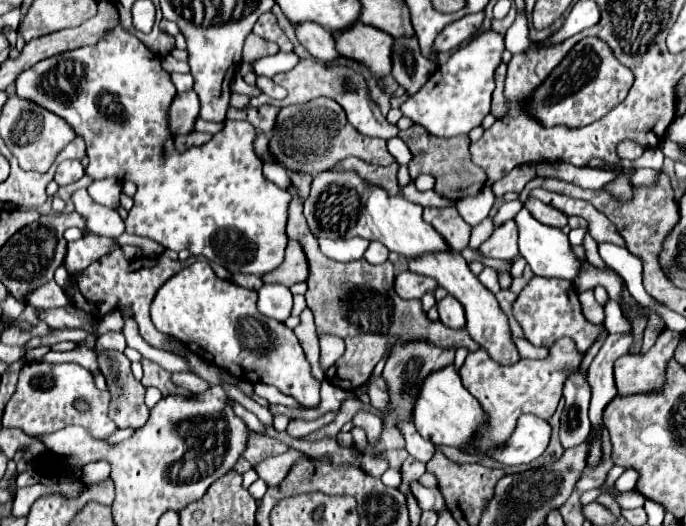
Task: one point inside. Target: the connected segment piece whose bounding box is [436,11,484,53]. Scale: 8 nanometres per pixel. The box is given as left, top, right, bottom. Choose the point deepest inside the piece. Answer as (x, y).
(454, 35)

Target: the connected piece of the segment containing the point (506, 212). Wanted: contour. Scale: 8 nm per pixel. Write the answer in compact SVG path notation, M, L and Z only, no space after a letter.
M514 199L514 201L506 201L500 205L500 211L494 215L494 223L496 225L502 225L504 221L516 217L516 213L522 209L522 201L520 199Z

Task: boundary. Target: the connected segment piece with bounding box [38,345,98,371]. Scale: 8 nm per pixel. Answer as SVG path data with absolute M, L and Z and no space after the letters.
M76 347L68 353L58 353L58 351L50 350L50 353L46 353L42 359L38 362L47 363L76 363L88 371L98 371L98 365L96 365L96 357L94 357L94 351L90 347Z

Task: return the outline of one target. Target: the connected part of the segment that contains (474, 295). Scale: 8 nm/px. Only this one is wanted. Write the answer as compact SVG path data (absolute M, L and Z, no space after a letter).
M434 253L432 257L424 257L424 261L412 261L412 265L408 267L410 271L436 279L440 287L444 287L452 297L456 297L464 305L466 321L468 321L466 331L482 349L488 349L488 355L498 365L514 365L520 361L520 353L514 345L506 313L500 309L496 297L488 293L488 289L484 289L484 285L478 281L476 275L470 273L470 267L460 253Z

